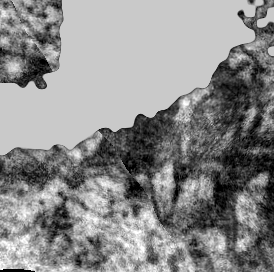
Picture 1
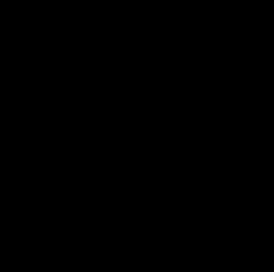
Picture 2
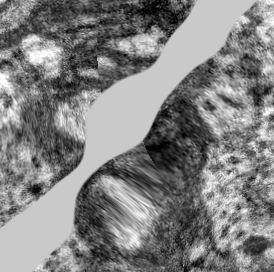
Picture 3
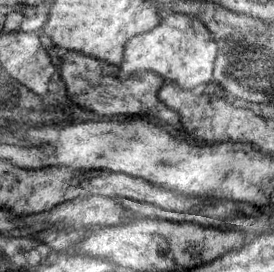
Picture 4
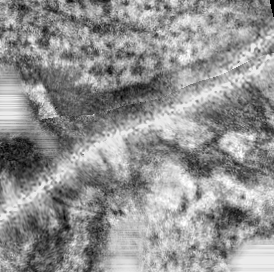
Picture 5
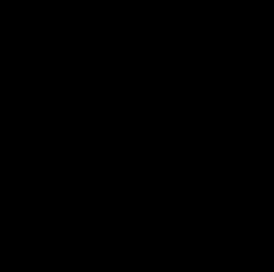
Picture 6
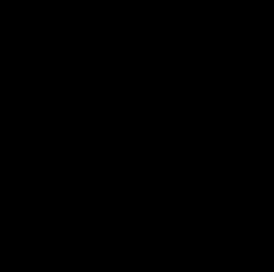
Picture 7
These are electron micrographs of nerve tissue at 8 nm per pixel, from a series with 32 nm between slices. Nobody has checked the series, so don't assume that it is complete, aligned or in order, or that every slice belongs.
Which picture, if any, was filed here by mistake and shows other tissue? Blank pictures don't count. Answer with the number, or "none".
4

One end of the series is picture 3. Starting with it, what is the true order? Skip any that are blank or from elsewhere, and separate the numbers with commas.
3, 1, 5

